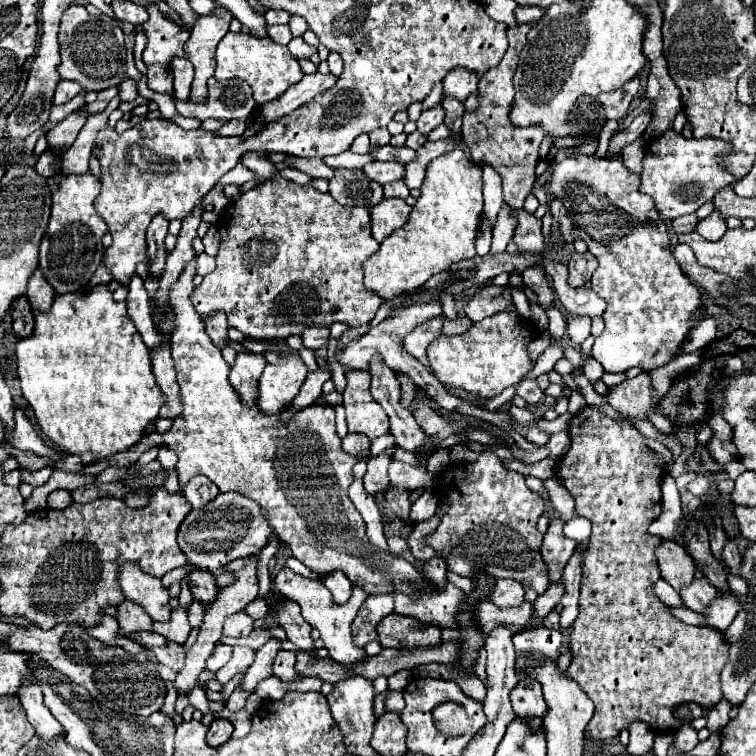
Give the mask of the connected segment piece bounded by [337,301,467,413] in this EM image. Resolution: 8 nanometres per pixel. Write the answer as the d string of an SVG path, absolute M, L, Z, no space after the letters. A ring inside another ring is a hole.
M431 301L431 303L411 305L411 307L403 309L401 313L397 313L395 317L389 317L389 319L381 321L377 327L373 327L373 329L371 329L369 333L365 333L363 337L359 337L359 339L355 339L355 341L349 341L347 347L339 349L337 361L339 361L343 367L367 369L369 363L371 363L371 359L373 359L373 355L381 355L381 357L383 357L383 363L385 363L387 367L391 367L393 371L401 371L403 375L409 375L409 379L413 379L413 383L419 385L419 387L437 403L437 407L441 407L441 409L453 413L453 411L457 411L457 407L459 407L463 401L467 401L467 399L463 399L463 397L459 397L459 395L455 395L455 393L451 393L441 381L437 381L437 377L435 377L423 363L419 363L415 357L411 357L409 353L403 351L403 337L405 337L409 331L413 331L417 325L421 325L421 323L425 323L425 321L429 321L431 317L437 317L437 315L441 315L441 303Z

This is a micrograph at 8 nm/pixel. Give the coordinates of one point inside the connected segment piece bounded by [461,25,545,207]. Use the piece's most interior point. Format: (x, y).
(513, 152)

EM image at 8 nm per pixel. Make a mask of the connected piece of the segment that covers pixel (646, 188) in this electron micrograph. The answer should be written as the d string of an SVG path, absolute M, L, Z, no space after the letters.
M669 129L659 139L649 141L645 147L639 191L655 201L657 211L665 219L695 213L705 201L711 201L721 187L737 181L715 161L715 155L729 151L731 145L723 143L721 139L685 139L683 135L677 135L673 129Z

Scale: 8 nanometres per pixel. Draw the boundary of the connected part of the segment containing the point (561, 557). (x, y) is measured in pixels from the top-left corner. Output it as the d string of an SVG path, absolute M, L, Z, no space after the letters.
M553 519L549 523L549 529L547 529L543 545L541 545L541 555L549 569L549 583L561 581L563 569L565 569L567 561L571 559L575 547L577 547L577 543L563 535L563 521Z

